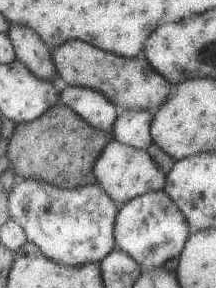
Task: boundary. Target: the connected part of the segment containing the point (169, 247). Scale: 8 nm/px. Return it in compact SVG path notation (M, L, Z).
M164 189L147 192L126 201L118 209L114 223L117 249L130 255L143 270L161 268L169 259L180 257L190 235L187 218Z

